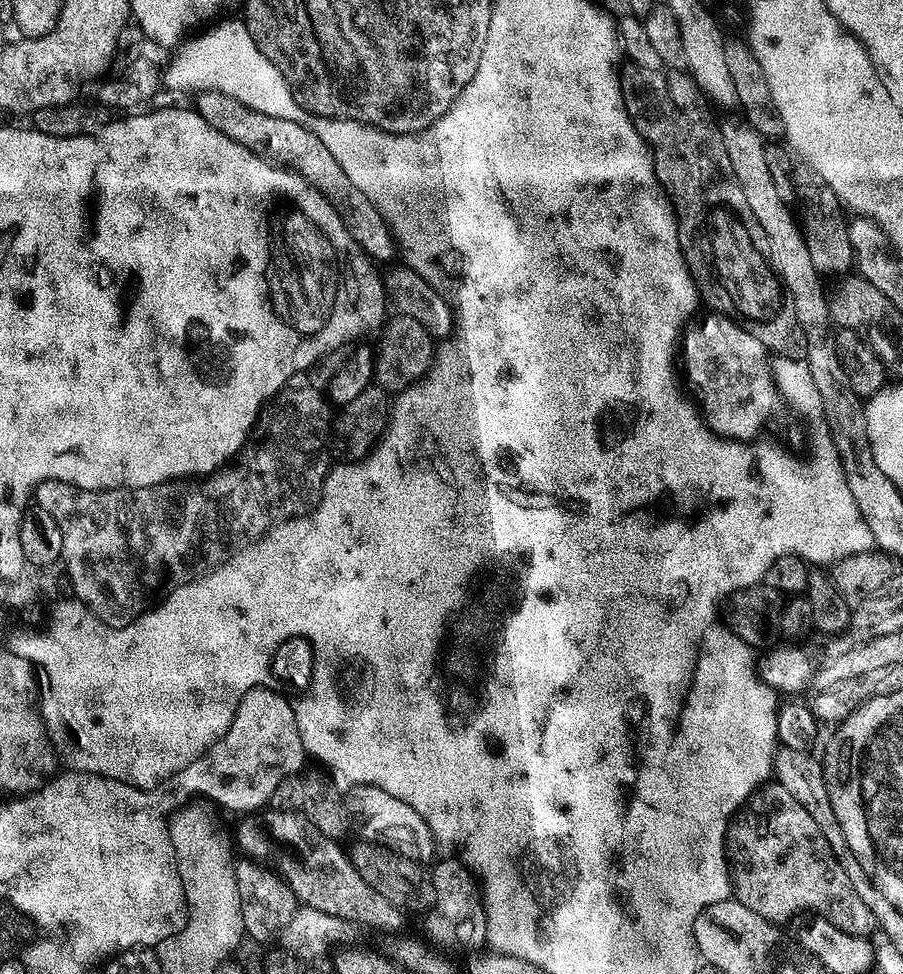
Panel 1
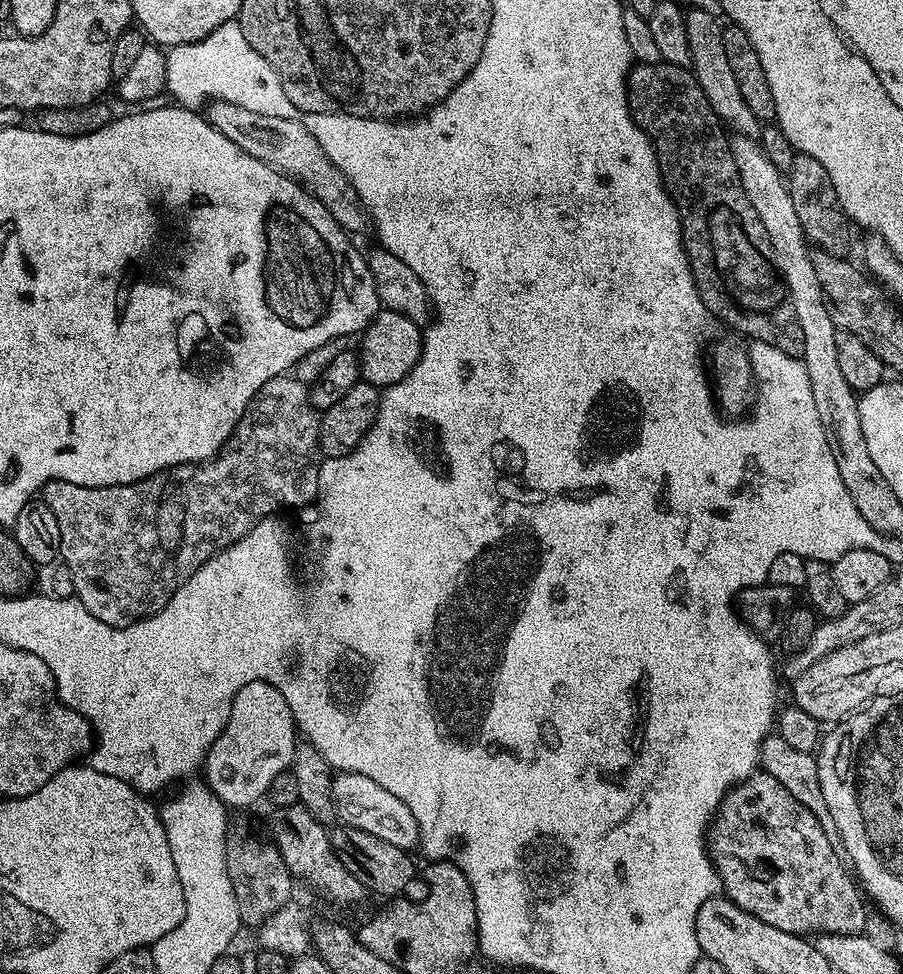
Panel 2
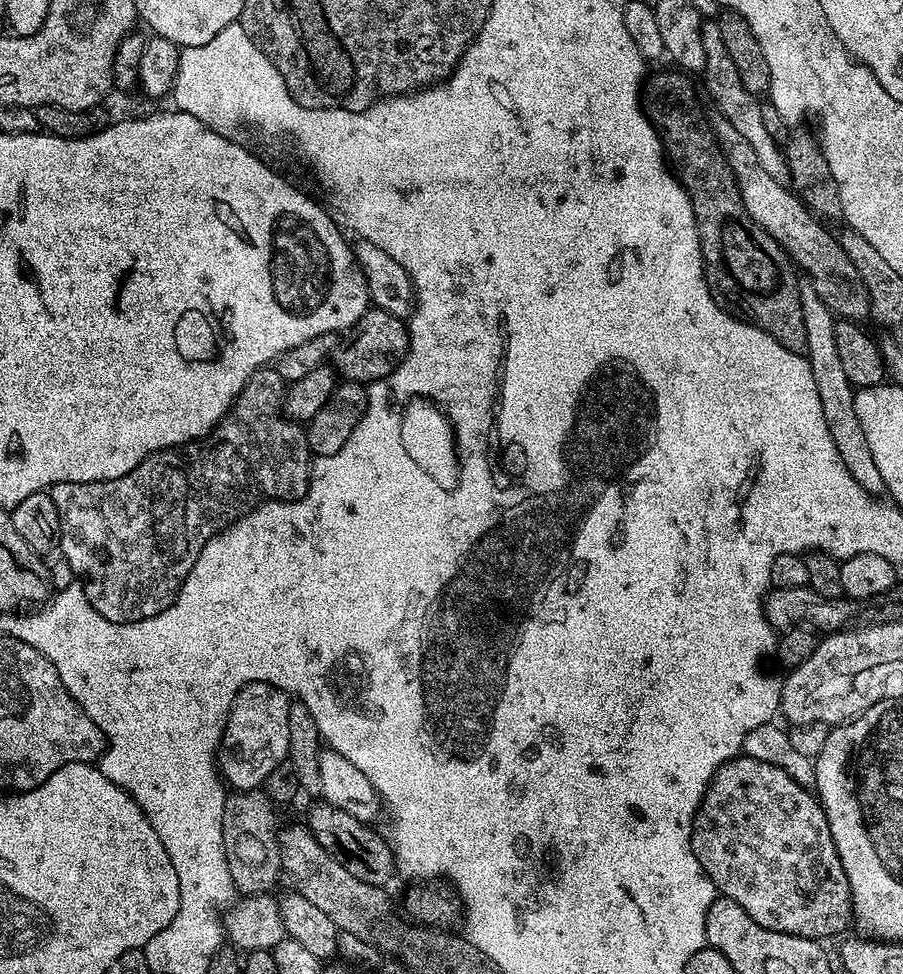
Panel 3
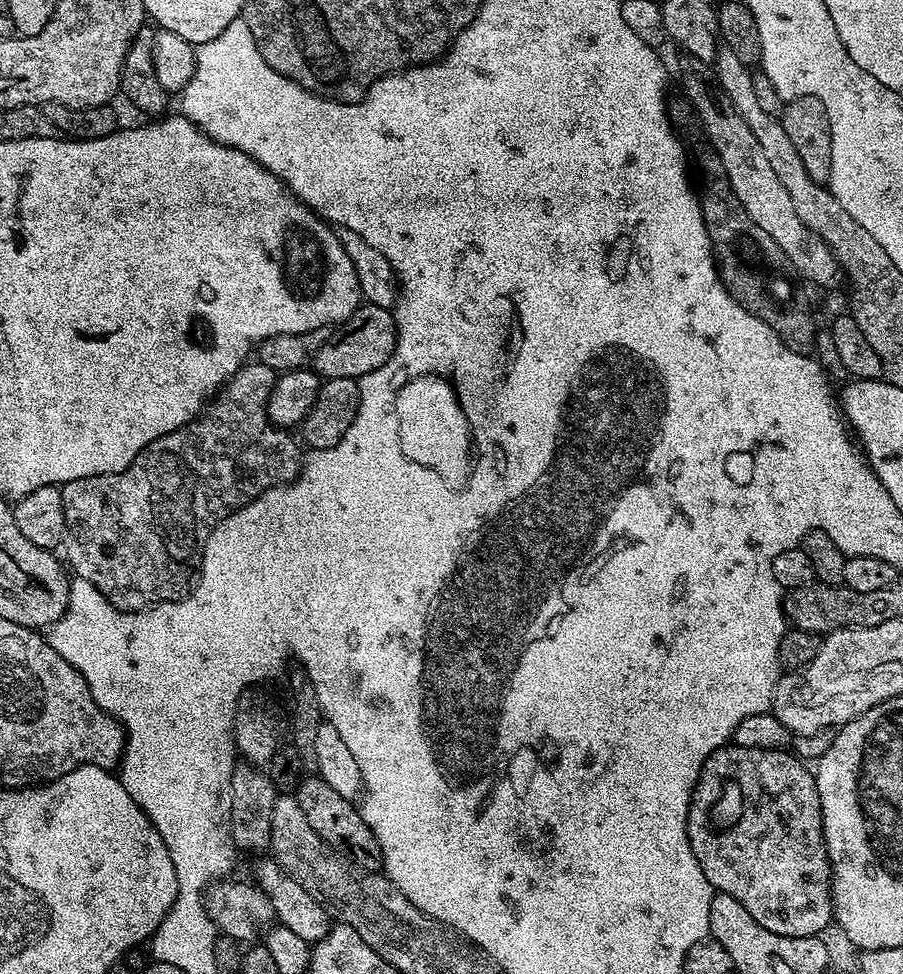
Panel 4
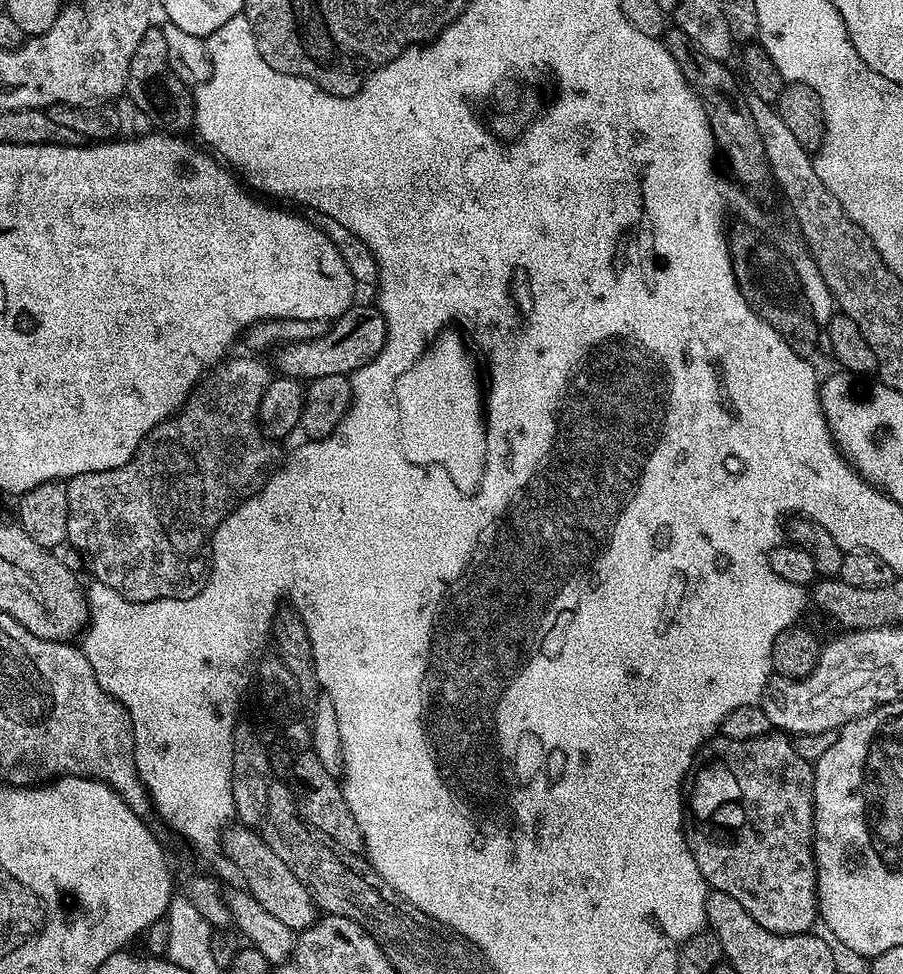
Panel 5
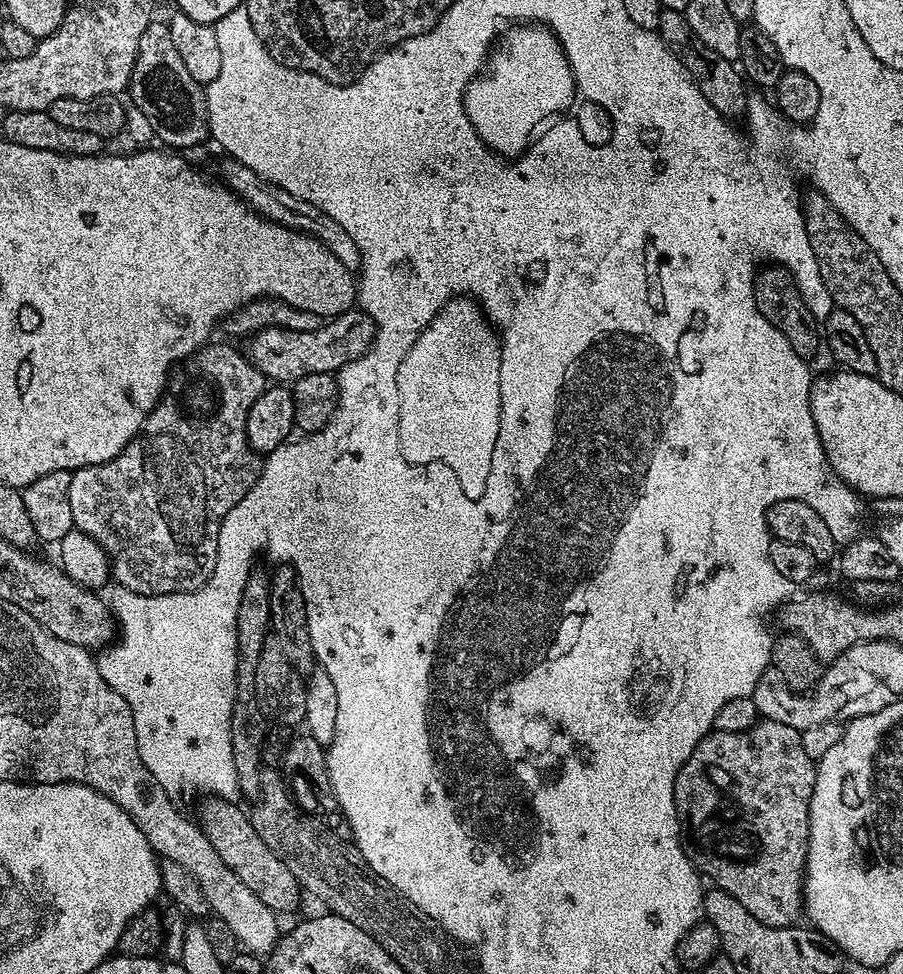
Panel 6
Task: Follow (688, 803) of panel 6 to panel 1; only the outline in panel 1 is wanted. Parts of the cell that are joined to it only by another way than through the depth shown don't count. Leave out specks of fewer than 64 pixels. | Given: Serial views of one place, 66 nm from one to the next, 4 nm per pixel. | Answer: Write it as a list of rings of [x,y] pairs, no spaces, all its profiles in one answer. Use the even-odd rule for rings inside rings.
[[[772,782],[761,787],[748,801],[742,814],[735,817],[728,830],[726,851],[730,861],[734,899],[742,902],[742,906],[750,906],[754,914],[781,922],[787,918],[788,912],[809,908],[812,914],[838,926],[838,930],[846,930],[846,934],[868,938],[871,932],[877,931],[874,914],[870,914],[862,898],[854,894],[854,886],[850,886],[846,879],[846,870],[838,866],[838,858],[834,858],[834,850],[830,850],[830,842],[822,838],[822,830],[818,830],[814,818],[810,818],[806,809],[792,797],[790,790],[780,784]]]

